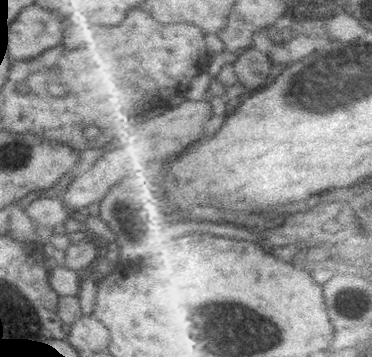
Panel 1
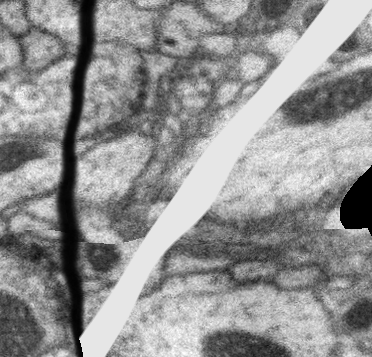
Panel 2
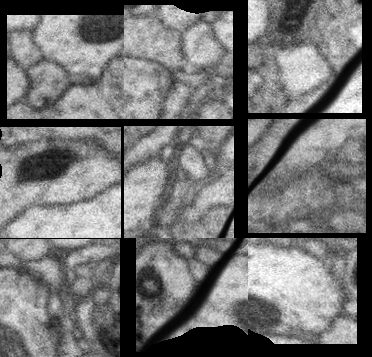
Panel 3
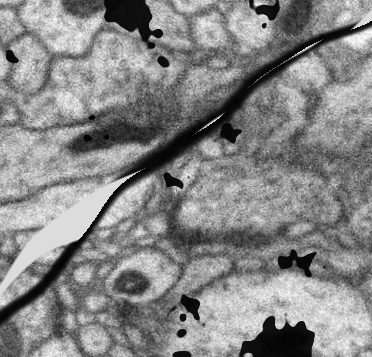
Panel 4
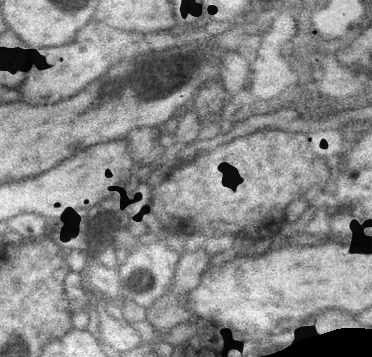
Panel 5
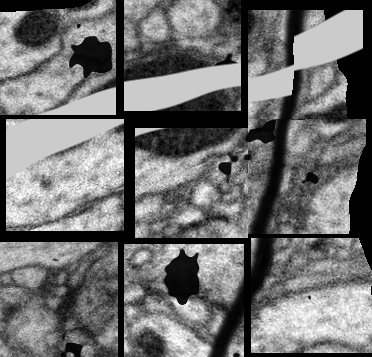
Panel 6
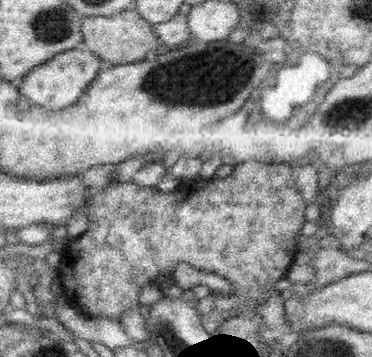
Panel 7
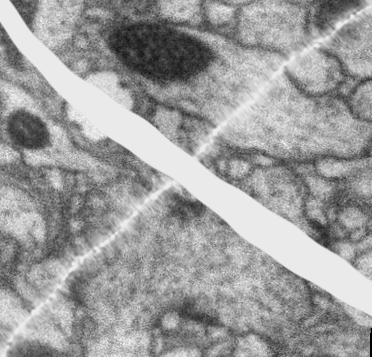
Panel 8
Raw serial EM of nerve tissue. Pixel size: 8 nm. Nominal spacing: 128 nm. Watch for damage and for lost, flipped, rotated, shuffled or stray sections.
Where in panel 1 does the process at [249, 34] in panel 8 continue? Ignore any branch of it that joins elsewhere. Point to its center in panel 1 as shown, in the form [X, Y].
[186, 0]

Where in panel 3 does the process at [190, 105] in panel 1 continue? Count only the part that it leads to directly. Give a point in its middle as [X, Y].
[130, 203]

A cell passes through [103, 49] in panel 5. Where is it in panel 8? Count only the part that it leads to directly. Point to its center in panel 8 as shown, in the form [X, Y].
[315, 74]

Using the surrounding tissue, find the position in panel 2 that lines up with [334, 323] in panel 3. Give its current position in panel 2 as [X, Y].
[341, 353]

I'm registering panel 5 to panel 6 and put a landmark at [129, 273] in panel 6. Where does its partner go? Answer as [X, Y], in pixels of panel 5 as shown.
[126, 222]

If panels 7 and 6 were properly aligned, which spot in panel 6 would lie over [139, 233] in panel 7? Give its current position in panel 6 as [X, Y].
[134, 265]

